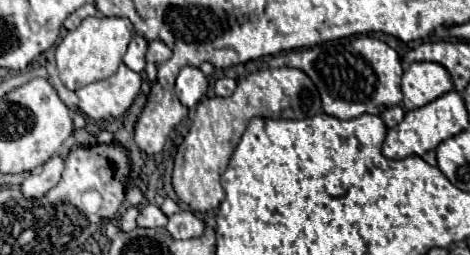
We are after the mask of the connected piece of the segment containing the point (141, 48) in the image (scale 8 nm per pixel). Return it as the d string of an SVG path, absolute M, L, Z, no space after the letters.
M133 35L131 43L129 43L129 49L123 57L123 63L133 69L135 73L141 73L143 67L145 67L145 51L147 51L147 41L139 35Z

